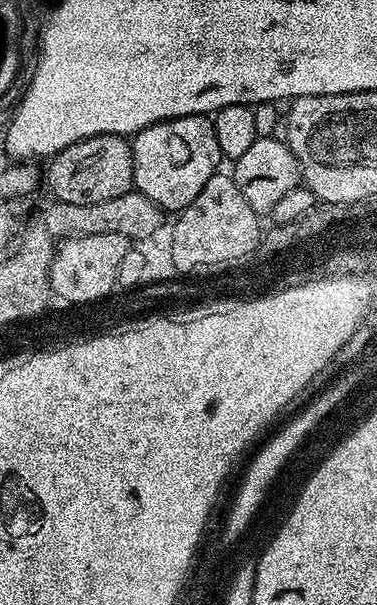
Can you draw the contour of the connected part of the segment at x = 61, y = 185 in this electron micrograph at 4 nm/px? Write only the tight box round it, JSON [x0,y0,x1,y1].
[43,133,133,205]

